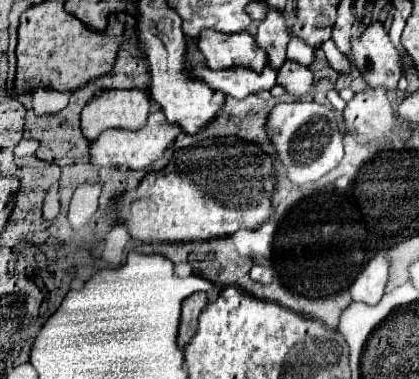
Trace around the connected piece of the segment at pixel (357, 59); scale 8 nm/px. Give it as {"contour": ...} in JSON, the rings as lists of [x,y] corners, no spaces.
{"contour":[[[371,22],[361,36],[351,40],[351,66],[359,70],[367,86],[397,90],[403,70],[383,22]]]}

